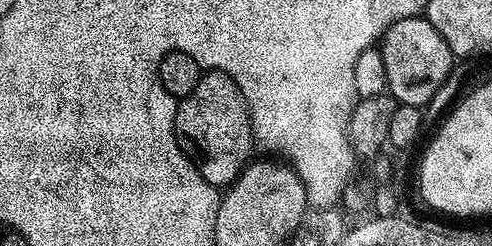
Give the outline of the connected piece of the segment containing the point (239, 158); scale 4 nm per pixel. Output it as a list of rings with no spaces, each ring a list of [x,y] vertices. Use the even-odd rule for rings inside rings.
[[[217,69],[202,72],[191,95],[180,98],[173,110],[173,136],[179,147],[193,160],[193,166],[207,183],[228,187],[236,181],[254,156],[255,142],[249,108],[239,87],[227,73]]]

